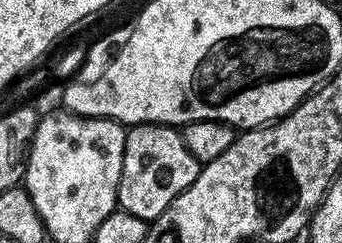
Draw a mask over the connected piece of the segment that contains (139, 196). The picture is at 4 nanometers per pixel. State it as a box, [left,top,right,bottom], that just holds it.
[118,124,201,222]

